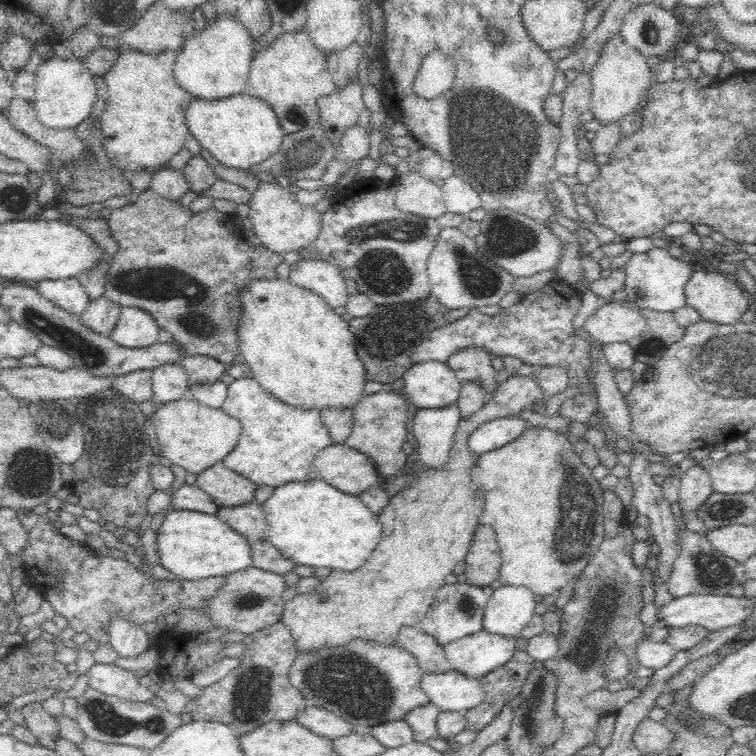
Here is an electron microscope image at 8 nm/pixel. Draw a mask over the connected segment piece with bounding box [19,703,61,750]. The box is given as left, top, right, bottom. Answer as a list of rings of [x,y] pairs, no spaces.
[[[29,703],[24,706],[19,713],[24,717],[24,723],[25,726],[28,727],[28,730],[30,730],[30,732],[39,739],[39,744],[46,748],[55,750],[55,742],[61,737],[61,734],[59,734],[60,729],[58,723],[56,723],[56,718],[50,716],[40,703]]]

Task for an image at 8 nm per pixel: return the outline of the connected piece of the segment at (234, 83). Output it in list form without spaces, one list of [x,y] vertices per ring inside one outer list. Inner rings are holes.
[[[216,17],[201,31],[192,31],[176,53],[175,79],[192,98],[216,100],[240,94],[248,80],[254,37],[238,19]]]

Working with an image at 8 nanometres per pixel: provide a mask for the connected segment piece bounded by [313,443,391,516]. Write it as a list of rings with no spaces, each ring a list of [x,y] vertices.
[[[334,444],[324,448],[320,451],[313,462],[314,471],[317,472],[317,476],[324,482],[331,484],[334,488],[340,489],[340,492],[348,493],[348,495],[358,495],[360,500],[378,516],[391,499],[388,497],[386,491],[384,491],[384,483],[376,472],[375,464],[372,459],[364,455],[363,452],[356,451],[356,449],[350,448],[346,444]]]

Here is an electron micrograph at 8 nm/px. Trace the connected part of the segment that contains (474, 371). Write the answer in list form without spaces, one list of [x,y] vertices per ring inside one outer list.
[[[477,346],[458,350],[445,363],[456,373],[461,383],[479,380],[481,384],[484,384],[487,394],[494,387],[500,386],[501,382],[496,379],[497,371],[492,367],[489,353]]]

